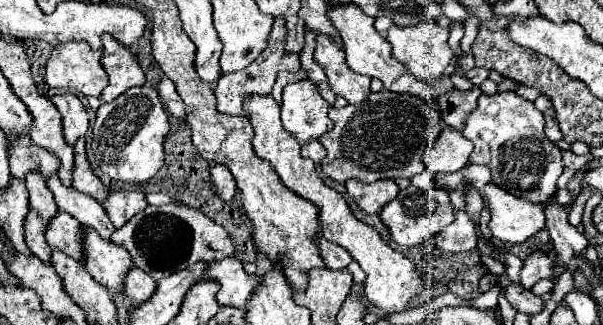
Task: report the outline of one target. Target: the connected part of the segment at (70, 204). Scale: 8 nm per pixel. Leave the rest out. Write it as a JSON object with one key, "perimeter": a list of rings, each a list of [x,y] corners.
{"perimeter":[[[51,176],[47,180],[47,186],[53,192],[55,202],[57,202],[61,212],[67,212],[67,214],[75,216],[81,224],[87,224],[87,226],[95,228],[99,232],[99,236],[103,236],[103,240],[111,242],[111,234],[115,232],[115,226],[107,218],[105,208],[93,196],[87,196],[83,192],[75,192],[71,188],[65,188],[57,176]]]}

